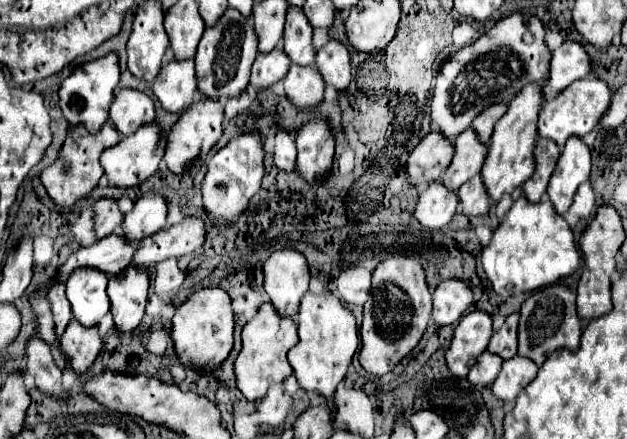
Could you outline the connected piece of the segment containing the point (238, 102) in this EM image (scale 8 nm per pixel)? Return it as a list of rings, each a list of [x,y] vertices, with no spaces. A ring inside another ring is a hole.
[[[247,85],[247,87],[241,91],[241,95],[229,97],[229,99],[225,101],[225,117],[231,119],[231,117],[235,117],[237,113],[243,113],[243,111],[253,103],[255,95],[257,95],[255,87],[253,87],[253,85]]]

